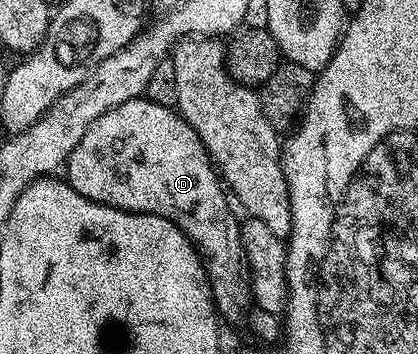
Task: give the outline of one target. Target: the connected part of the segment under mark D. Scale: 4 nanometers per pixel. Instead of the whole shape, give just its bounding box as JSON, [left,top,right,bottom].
[63,97,254,315]

